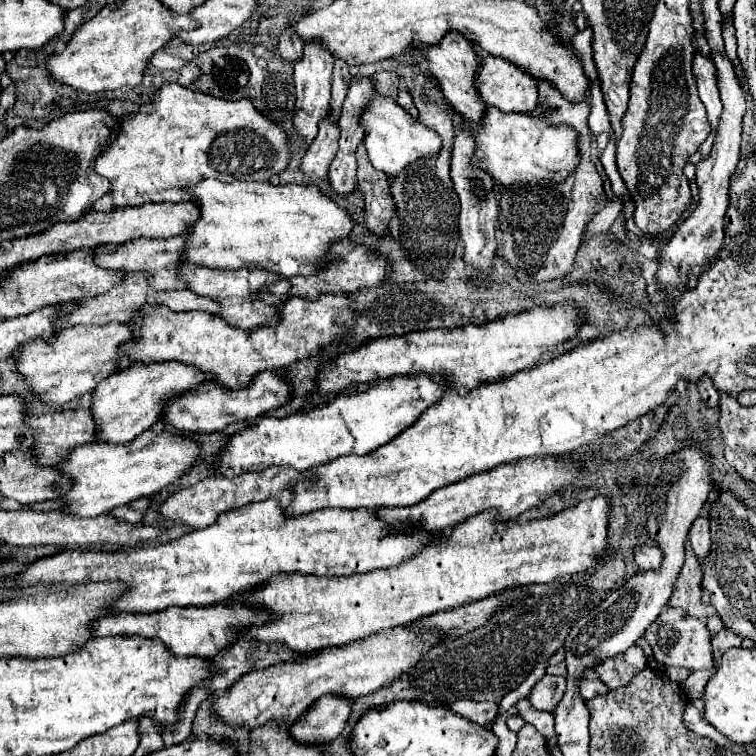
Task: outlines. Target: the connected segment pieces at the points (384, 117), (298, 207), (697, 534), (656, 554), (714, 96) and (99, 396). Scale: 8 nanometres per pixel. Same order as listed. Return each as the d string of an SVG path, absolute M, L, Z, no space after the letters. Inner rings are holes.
M373 95L371 103L363 109L361 115L361 127L365 131L365 149L375 169L385 171L389 177L403 171L405 165L413 163L419 157L435 155L441 147L441 139L435 131L423 127L417 119L413 119L393 97L385 95Z
M205 179L185 189L199 207L199 219L187 227L181 259L211 269L263 269L285 279L315 275L333 241L349 235L353 221L319 191L317 185L221 183Z
M697 517L693 523L691 523L691 529L689 529L689 535L687 535L689 543L691 543L691 549L695 551L695 555L699 559L707 557L709 549L711 549L711 537L709 537L709 521L705 517Z
M637 545L633 549L633 555L635 555L635 563L641 571L645 569L657 569L661 565L661 549L655 547L655 545Z
M695 53L695 75L697 75L697 87L699 97L707 107L707 119L713 127L713 131L719 129L719 115L723 113L723 103L719 99L719 89L715 81L715 65L705 55Z
M163 361L163 363L135 363L127 369L113 373L103 379L99 387L95 387L91 415L97 427L97 441L123 445L147 431L153 423L157 423L161 409L165 407L165 399L177 397L183 391L203 383L207 377L195 367L183 365L179 361Z

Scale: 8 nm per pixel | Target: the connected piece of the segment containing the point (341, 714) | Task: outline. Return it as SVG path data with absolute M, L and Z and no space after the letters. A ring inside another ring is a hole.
M335 695L321 697L315 701L297 723L291 725L289 735L301 745L325 745L331 743L345 727L351 713L351 701Z

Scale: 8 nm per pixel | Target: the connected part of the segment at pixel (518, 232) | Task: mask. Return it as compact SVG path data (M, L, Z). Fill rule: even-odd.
M539 79L537 89L543 119L551 125L567 125L579 133L577 147L581 161L575 171L571 171L571 175L559 183L517 183L505 187L499 197L499 227L503 233L501 257L507 265L511 265L515 277L523 283L545 283L567 277L573 269L575 253L581 245L587 223L607 203L603 179L591 161L591 135L587 125L587 117L591 113L591 95L571 103L563 99L563 95L559 95L559 91L555 91L547 79Z

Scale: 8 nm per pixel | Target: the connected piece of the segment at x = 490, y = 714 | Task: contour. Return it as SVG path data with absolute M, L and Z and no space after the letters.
M455 701L449 705L449 709L469 721L475 721L477 725L487 725L497 715L499 705L497 703L477 703L477 701Z

